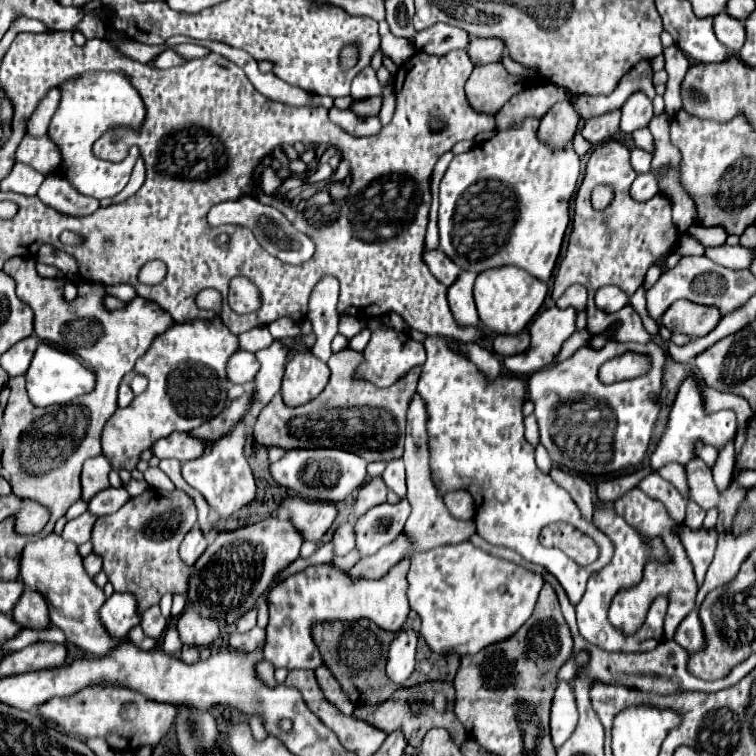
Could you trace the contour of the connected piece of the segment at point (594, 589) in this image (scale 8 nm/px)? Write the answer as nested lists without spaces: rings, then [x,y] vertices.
[[[595,505],[595,511],[593,511],[593,523],[605,531],[613,545],[615,545],[615,561],[609,563],[607,567],[603,567],[601,571],[597,571],[597,575],[591,575],[589,577],[589,583],[587,583],[587,591],[583,595],[583,599],[575,605],[575,611],[577,611],[577,625],[579,625],[579,633],[593,645],[605,649],[605,651],[617,651],[617,653],[647,653],[647,651],[653,651],[661,641],[663,641],[663,619],[665,619],[665,613],[667,613],[667,599],[665,597],[659,597],[657,601],[653,601],[649,613],[647,613],[647,619],[643,623],[643,627],[635,633],[635,635],[629,635],[625,637],[619,629],[615,629],[609,619],[607,619],[607,609],[611,605],[611,599],[613,595],[623,589],[623,587],[631,587],[636,585],[642,579],[644,566],[649,557],[657,557],[661,561],[665,561],[665,547],[661,543],[661,539],[653,539],[649,544],[641,543],[641,537],[639,533],[625,523],[623,517],[619,517],[611,507],[605,507],[605,505]]]

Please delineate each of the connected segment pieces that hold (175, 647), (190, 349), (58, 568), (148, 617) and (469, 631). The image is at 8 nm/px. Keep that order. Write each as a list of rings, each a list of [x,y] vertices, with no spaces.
[[[169,627],[167,631],[165,631],[165,637],[163,637],[163,651],[165,653],[177,653],[177,651],[181,651],[181,639],[179,639],[179,635],[177,635],[177,629],[175,627]]]
[[[195,319],[191,323],[175,323],[171,329],[167,329],[163,335],[159,335],[149,351],[135,363],[135,371],[139,375],[145,375],[149,379],[147,389],[137,395],[131,405],[118,408],[113,417],[107,421],[101,437],[103,455],[109,457],[115,469],[133,469],[139,461],[139,453],[143,449],[149,449],[153,441],[171,435],[173,431],[191,431],[205,421],[213,419],[213,415],[219,415],[227,405],[227,361],[233,353],[237,353],[237,335],[233,335],[221,319]]]
[[[55,533],[27,543],[19,559],[19,579],[27,589],[41,593],[47,603],[53,605],[55,627],[65,633],[67,641],[75,643],[89,655],[107,655],[117,645],[117,641],[107,635],[99,621],[99,609],[105,603],[105,595],[85,573],[83,559],[75,543],[69,543]]]
[[[155,605],[155,607],[151,607],[151,609],[147,609],[147,611],[143,613],[143,617],[141,617],[141,627],[143,627],[143,631],[145,631],[147,637],[151,637],[151,639],[161,639],[163,631],[165,631],[165,627],[167,627],[167,619],[161,615],[159,607]]]
[[[471,543],[435,547],[425,555],[413,555],[407,581],[411,609],[421,617],[421,635],[429,649],[439,655],[477,653],[485,645],[511,637],[531,617],[543,587],[541,575],[497,559]]]

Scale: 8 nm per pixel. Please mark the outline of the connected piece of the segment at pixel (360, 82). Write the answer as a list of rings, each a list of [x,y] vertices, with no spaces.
[[[365,67],[363,71],[359,71],[351,83],[351,97],[353,99],[365,99],[365,97],[373,97],[381,93],[381,85],[379,79],[375,75],[373,67]]]

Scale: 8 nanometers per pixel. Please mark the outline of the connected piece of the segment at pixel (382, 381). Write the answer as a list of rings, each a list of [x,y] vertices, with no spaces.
[[[379,319],[369,321],[367,327],[371,331],[371,341],[363,349],[365,363],[357,371],[357,375],[361,379],[367,379],[367,381],[375,383],[377,387],[389,387],[401,375],[405,375],[411,367],[425,363],[425,347],[423,347],[423,343],[417,343],[415,339],[411,339],[411,335],[407,331],[397,331],[393,327],[387,327]]]

